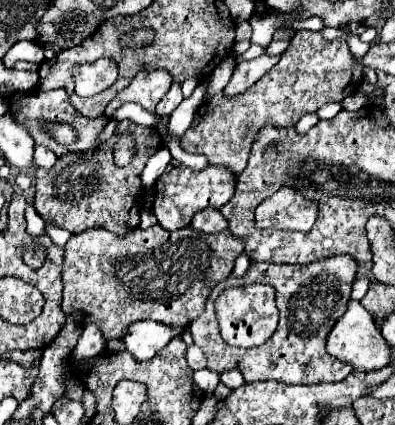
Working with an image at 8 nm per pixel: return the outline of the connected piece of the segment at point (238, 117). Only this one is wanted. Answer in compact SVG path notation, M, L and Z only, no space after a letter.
M300 30L294 34L288 50L280 62L268 70L260 82L250 86L248 92L226 96L218 92L206 100L194 114L194 120L180 140L184 152L202 154L210 164L228 166L236 176L248 164L252 142L262 126L288 128L294 126L304 114L316 112L328 102L342 102L362 84L362 68L352 62L356 58L344 38L324 40L320 32Z

